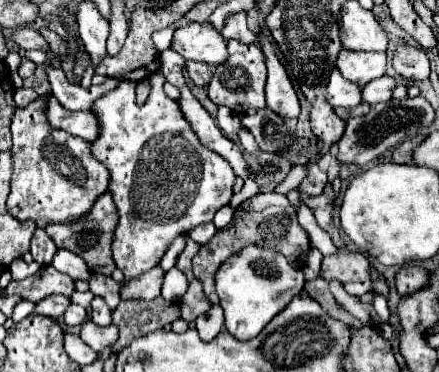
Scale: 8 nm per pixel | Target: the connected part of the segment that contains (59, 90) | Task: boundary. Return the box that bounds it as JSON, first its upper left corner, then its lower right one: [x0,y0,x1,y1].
[46,66,118,110]

